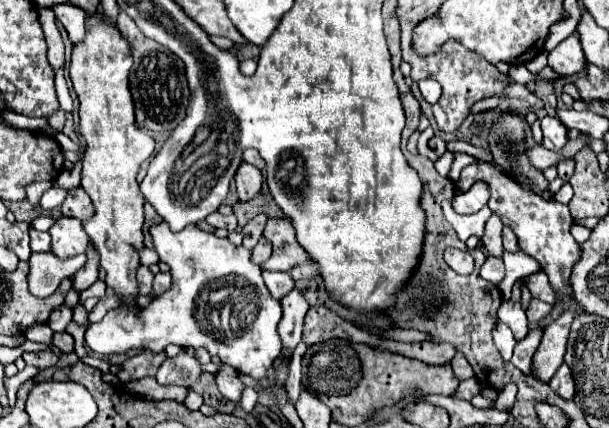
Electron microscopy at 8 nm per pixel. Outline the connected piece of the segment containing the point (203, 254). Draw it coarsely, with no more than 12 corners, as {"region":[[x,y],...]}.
{"region":[[196,226],[149,233],[170,290],[108,310],[90,350],[206,348],[254,380],[282,306],[250,250]]}

